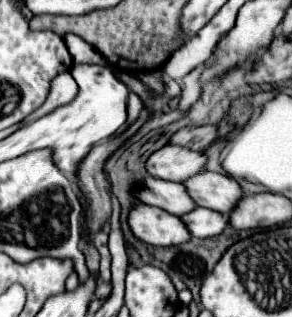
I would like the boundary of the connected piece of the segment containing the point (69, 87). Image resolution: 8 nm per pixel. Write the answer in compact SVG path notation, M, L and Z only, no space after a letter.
M70 72L58 74L58 76L52 80L52 88L50 88L50 94L48 94L46 102L44 102L34 114L30 114L24 122L34 122L34 120L42 118L44 114L52 112L54 108L68 104L76 94L78 94L78 84L74 82L72 74L70 74Z

